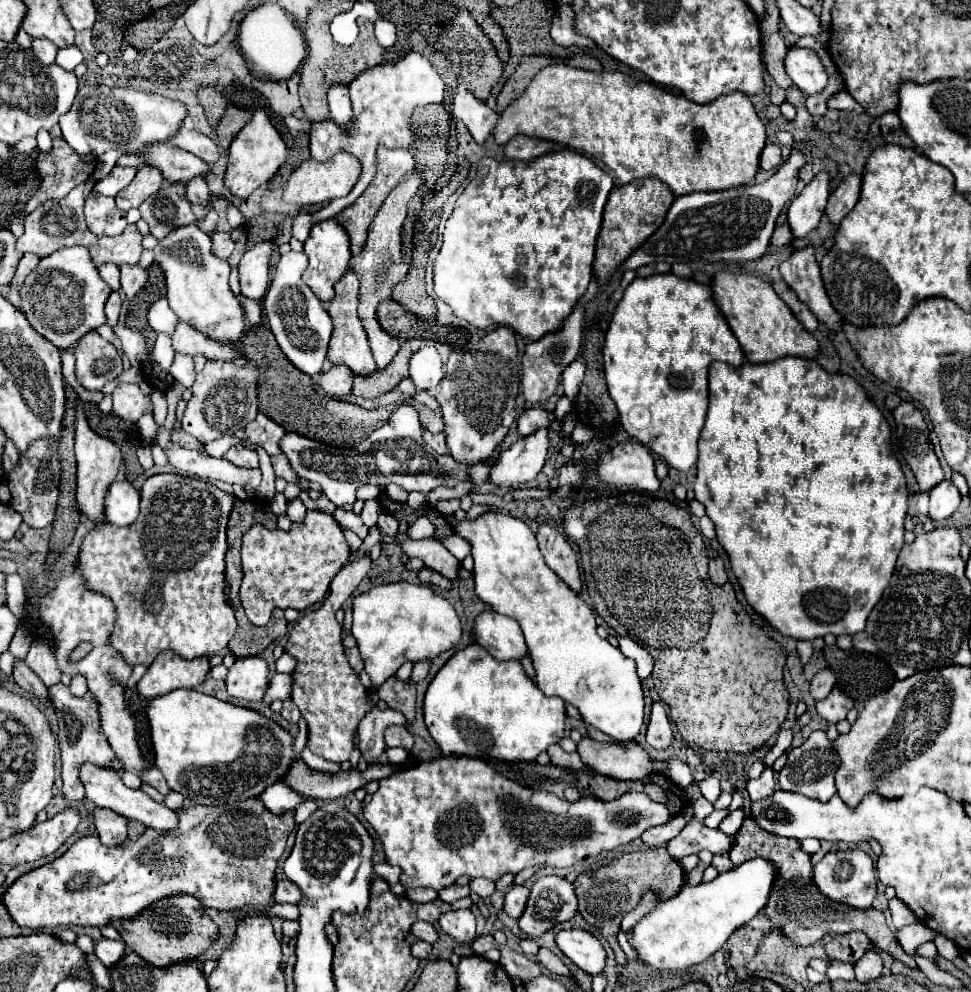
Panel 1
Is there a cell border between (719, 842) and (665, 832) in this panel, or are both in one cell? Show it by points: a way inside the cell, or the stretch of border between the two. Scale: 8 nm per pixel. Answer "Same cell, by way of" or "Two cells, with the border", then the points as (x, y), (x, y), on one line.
Two cells, with the border (665, 847), (668, 841), (676, 837), (686, 826), (686, 823), (690, 821), (692, 814), (691, 806)

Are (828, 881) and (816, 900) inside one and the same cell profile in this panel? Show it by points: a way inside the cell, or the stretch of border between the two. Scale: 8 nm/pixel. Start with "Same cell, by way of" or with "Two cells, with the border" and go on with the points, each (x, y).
Two cells, with the border (814, 865), (814, 881), (818, 889), (826, 897), (838, 903), (851, 905), (856, 909), (872, 908)

